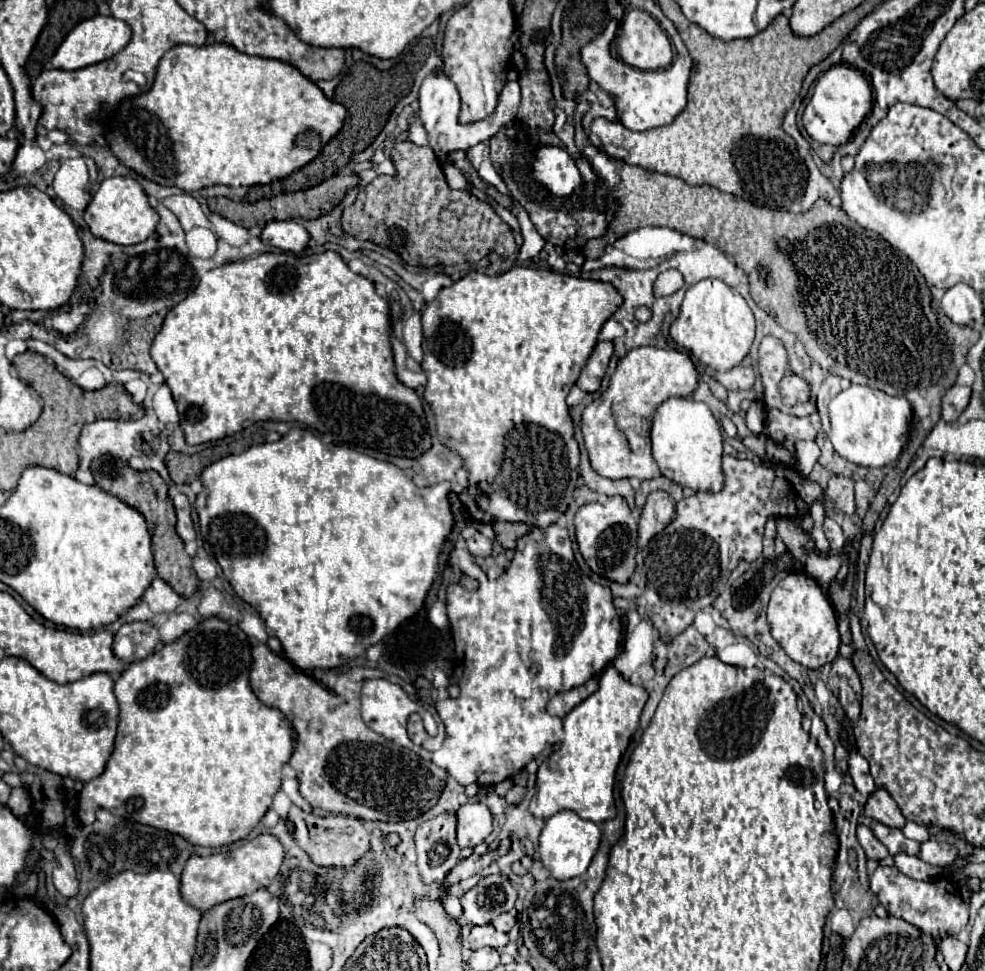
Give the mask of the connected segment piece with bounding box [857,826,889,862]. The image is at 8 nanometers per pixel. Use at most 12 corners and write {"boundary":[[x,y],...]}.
{"boundary":[[859,826],[857,838],[869,860],[889,856],[871,828]]}

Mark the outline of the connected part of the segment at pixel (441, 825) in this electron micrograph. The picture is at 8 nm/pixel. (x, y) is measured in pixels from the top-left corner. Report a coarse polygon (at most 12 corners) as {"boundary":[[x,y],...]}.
{"boundary":[[441,814],[415,832],[425,884],[443,882],[461,860],[457,818]]}

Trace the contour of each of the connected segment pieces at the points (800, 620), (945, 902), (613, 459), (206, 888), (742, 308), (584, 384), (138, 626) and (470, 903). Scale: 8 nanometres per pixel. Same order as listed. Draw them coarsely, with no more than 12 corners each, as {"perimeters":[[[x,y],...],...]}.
{"perimeters":[[[785,576],[771,594],[773,638],[807,668],[839,654],[821,586]],[[877,866],[871,890],[891,916],[933,938],[957,936],[969,910],[947,880]],[[643,346],[619,360],[583,410],[591,466],[605,478],[659,476],[657,406],[689,398],[687,352]],[[261,834],[237,850],[191,856],[181,896],[205,912],[267,888],[283,846]],[[705,278],[671,338],[703,366],[741,364],[755,338],[745,298]],[[599,342],[577,386],[595,392],[605,376],[611,342]],[[147,622],[123,624],[117,636],[133,642],[133,660],[159,646],[159,632]],[[485,876],[461,896],[463,922],[489,924],[515,906],[507,876]]]}

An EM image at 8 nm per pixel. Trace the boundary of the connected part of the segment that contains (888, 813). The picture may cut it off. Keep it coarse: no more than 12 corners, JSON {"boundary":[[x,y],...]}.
{"boundary":[[877,790],[865,804],[865,816],[903,828],[905,818],[897,802]]}

